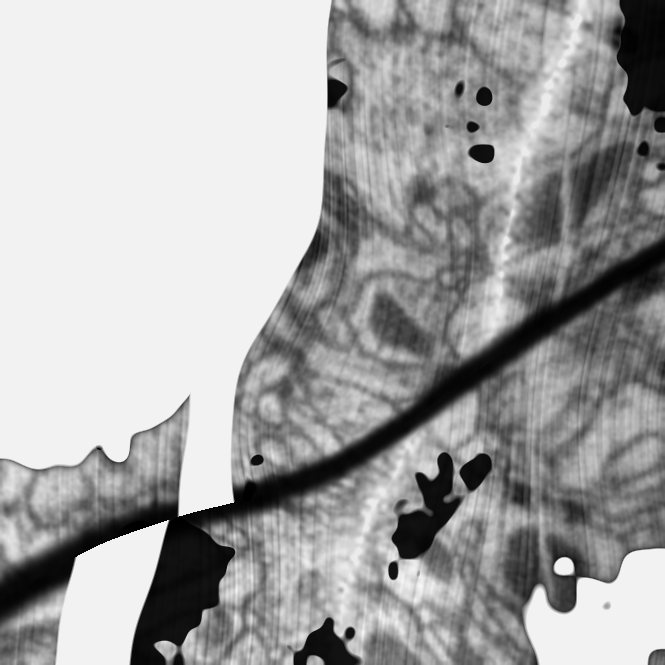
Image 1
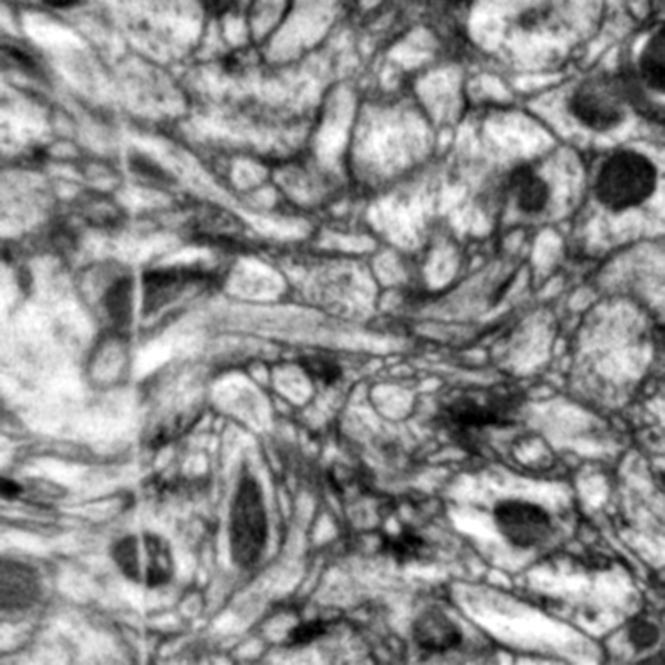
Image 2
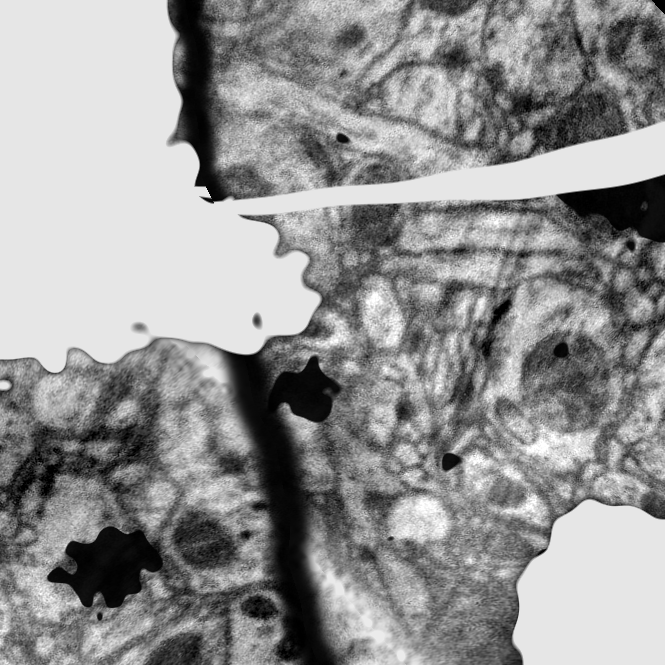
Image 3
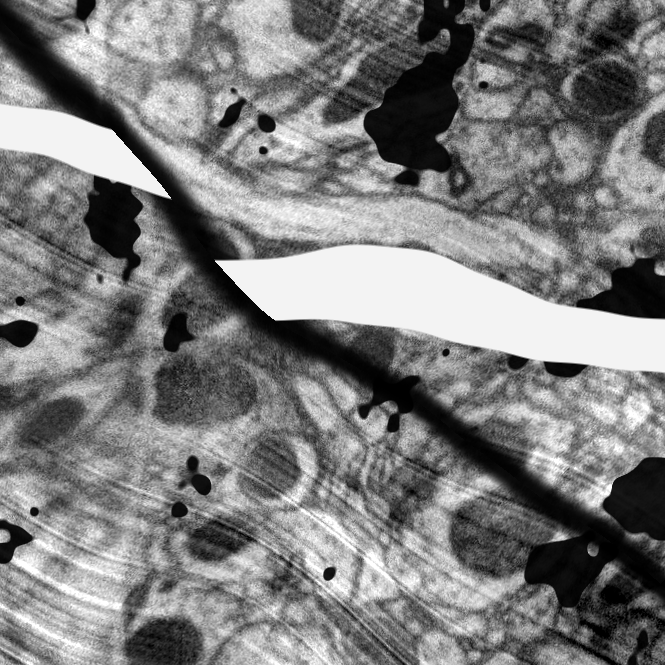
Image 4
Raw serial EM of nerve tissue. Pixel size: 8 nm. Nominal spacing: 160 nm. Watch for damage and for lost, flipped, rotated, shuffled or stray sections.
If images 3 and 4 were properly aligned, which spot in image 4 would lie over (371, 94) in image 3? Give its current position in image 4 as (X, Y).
(187, 529)

